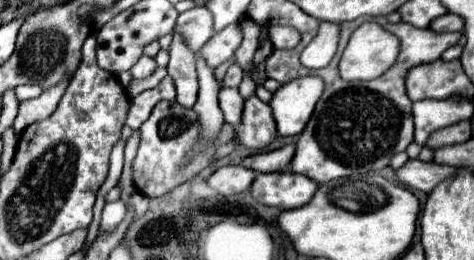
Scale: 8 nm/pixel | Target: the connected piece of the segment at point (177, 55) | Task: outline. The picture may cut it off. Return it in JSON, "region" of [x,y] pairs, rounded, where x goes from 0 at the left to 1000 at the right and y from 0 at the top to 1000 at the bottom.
{"region":[[[369,127],[365,135],[365,165],[357,188],[357,296],[369,319],[373,342],[373,373],[369,388],[395,419],[407,412],[407,396],[416,388],[416,273],[411,273],[411,204],[403,204],[390,173],[390,158]]]}

